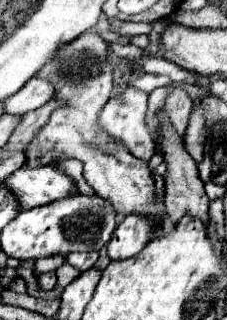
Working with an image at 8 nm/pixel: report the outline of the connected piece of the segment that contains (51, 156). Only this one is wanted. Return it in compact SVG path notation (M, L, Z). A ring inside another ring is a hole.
M95 31L83 33L83 37L77 37L71 45L63 45L63 49L43 65L35 77L51 81L53 99L63 105L51 113L47 125L35 135L35 141L27 145L25 167L43 167L65 159L77 159L83 163L85 181L97 195L109 199L117 213L163 217L165 209L155 203L155 187L147 161L133 157L123 145L111 141L111 137L99 129L99 109L103 109L113 91L113 69L115 65L109 61L109 43Z

